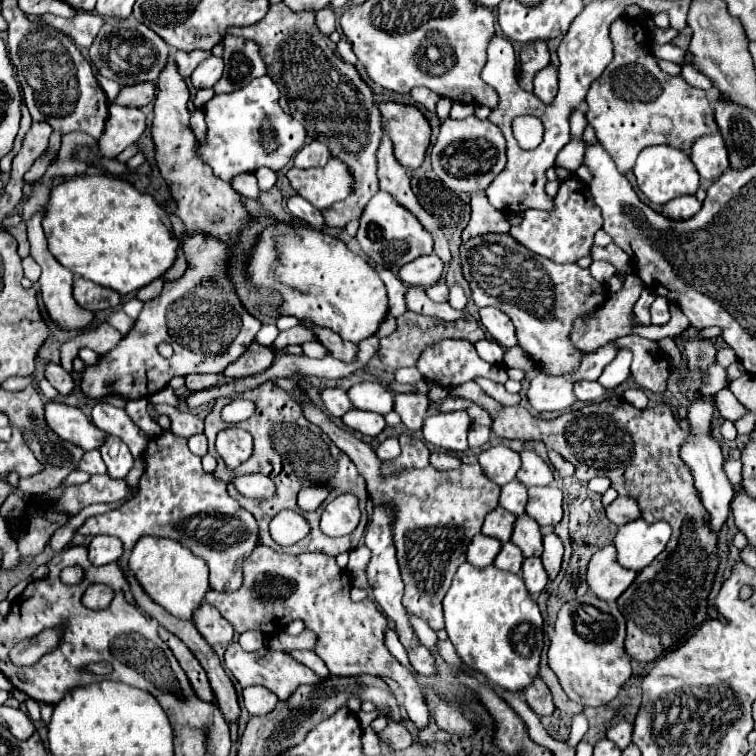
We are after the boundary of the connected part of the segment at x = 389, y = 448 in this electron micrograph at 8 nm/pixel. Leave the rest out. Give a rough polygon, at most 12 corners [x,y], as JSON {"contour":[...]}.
{"contour":[[388,437],[376,449],[380,459],[394,459],[400,453],[396,437]]}

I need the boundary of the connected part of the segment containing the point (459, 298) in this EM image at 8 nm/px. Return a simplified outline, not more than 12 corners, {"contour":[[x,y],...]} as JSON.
{"contour":[[458,283],[450,285],[450,303],[464,309],[468,297]]}

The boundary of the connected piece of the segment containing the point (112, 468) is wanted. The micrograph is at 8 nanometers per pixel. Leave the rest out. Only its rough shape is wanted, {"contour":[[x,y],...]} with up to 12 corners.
{"contour":[[110,435],[100,447],[112,479],[126,479],[134,459],[122,439]]}

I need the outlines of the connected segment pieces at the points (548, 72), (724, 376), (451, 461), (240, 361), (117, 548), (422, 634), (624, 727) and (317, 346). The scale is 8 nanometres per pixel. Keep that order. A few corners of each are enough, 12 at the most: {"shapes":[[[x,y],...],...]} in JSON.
{"shapes":[[[548,65],[534,77],[534,95],[552,103],[558,93],[558,73]],[[720,365],[706,371],[706,395],[726,389],[728,373]],[[432,453],[436,469],[458,469],[462,461],[448,453]],[[252,343],[226,377],[248,377],[266,371],[274,351]],[[98,535],[88,545],[92,565],[116,563],[122,541]],[[410,615],[408,619],[416,631],[420,643],[428,649],[436,649],[434,629]],[[620,721],[608,729],[608,739],[620,749],[632,743],[632,725]],[[318,341],[301,345],[303,354],[323,358],[328,354]]]}

